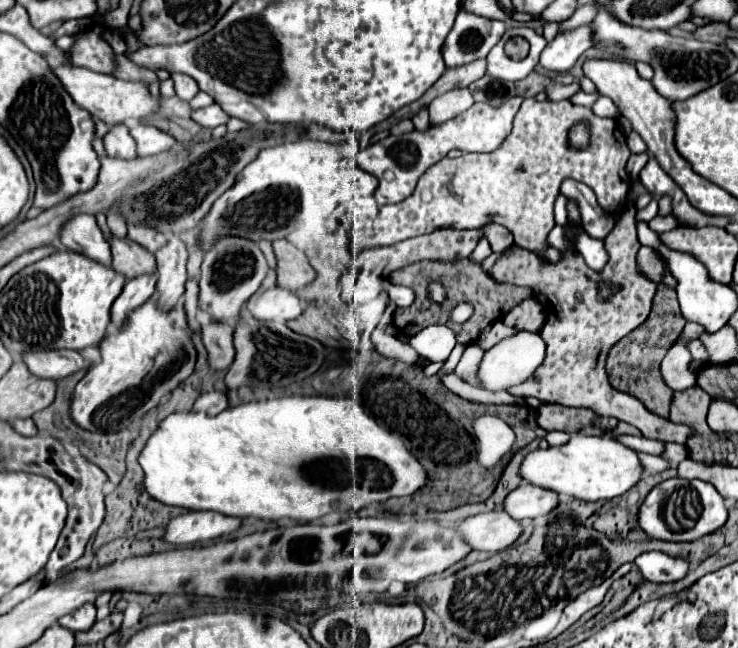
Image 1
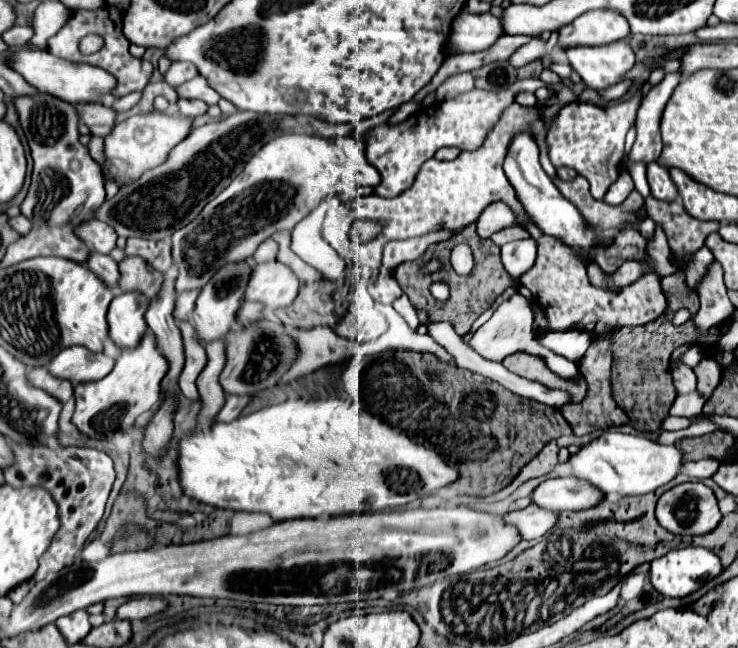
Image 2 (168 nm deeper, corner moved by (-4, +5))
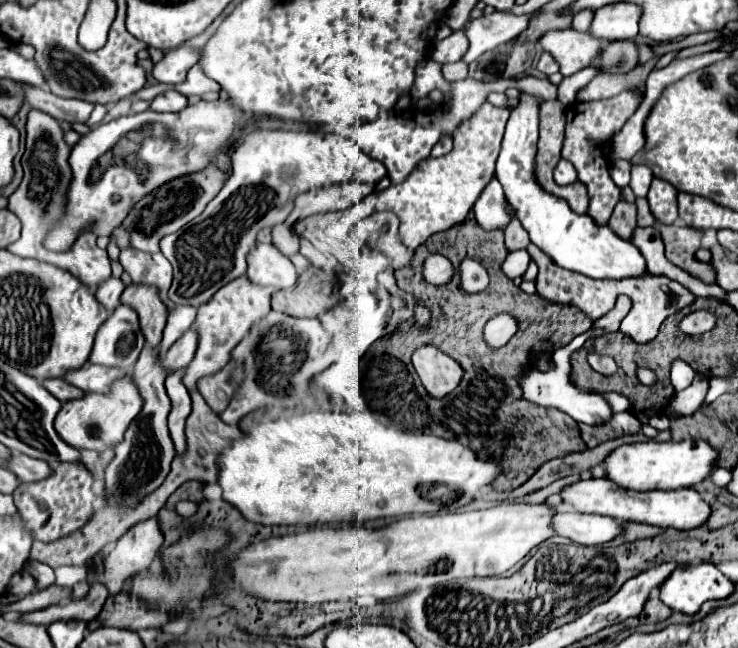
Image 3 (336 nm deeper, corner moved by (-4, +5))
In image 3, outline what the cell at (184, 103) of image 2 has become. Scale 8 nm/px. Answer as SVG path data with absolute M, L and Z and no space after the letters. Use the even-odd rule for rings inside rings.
M168 89L168 91L164 91L164 93L154 97L154 101L150 103L150 109L152 111L160 111L160 113L168 113L168 111L178 113L186 105L188 105L188 101L186 101L186 97L182 93L174 91L174 89Z

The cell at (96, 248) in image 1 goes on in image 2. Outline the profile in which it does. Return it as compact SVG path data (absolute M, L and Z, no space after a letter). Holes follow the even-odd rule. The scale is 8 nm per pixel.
M92 251L92 253L88 255L86 265L88 265L92 271L96 271L96 275L100 275L100 279L104 279L104 283L112 283L112 285L118 283L118 277L120 277L120 273L118 273L118 263L116 263L110 255Z

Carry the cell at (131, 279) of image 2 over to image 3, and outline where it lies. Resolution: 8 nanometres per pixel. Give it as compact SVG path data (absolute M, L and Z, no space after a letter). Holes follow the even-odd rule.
M128 285L122 293L122 303L132 307L138 313L138 323L142 335L150 347L158 347L162 339L162 331L166 327L168 311L164 303L160 303L154 287L134 287Z

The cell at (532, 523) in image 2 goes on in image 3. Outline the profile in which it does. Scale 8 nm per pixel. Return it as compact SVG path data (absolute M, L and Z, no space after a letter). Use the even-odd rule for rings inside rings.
M558 513L556 533L578 545L604 545L624 533L624 523L614 517L588 513Z

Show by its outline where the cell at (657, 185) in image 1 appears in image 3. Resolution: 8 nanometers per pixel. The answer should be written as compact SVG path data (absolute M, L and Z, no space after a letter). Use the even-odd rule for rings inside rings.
M654 179L648 191L648 203L650 203L650 211L656 219L656 225L672 225L678 217L678 203L676 203L676 189L662 181L662 179Z

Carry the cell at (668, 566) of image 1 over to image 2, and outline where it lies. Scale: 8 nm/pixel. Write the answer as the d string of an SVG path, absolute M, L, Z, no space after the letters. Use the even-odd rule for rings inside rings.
M684 547L654 559L650 563L650 581L658 593L664 593L668 597L684 597L696 591L704 581L716 577L720 571L722 571L722 563L712 551L704 547Z

